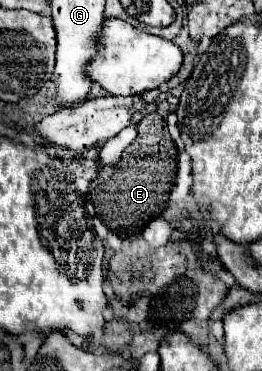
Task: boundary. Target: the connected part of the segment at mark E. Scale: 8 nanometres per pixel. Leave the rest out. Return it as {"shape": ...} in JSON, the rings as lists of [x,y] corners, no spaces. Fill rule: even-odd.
{"shape":[[[159,102],[157,110],[143,118],[137,126],[137,140],[123,152],[121,160],[113,166],[97,166],[95,182],[89,186],[91,202],[103,224],[117,236],[127,238],[141,234],[143,228],[157,216],[169,202],[173,180],[177,174],[177,148],[167,130],[169,104]]]}

